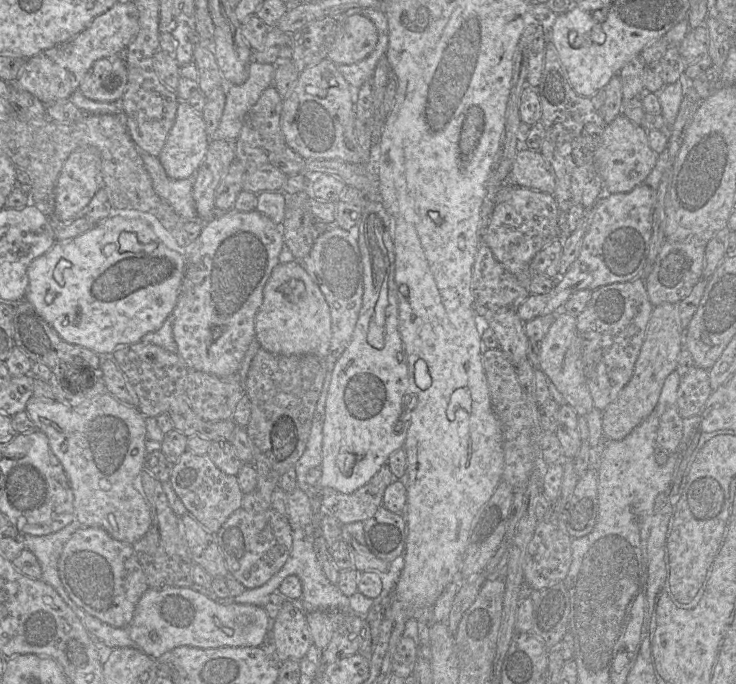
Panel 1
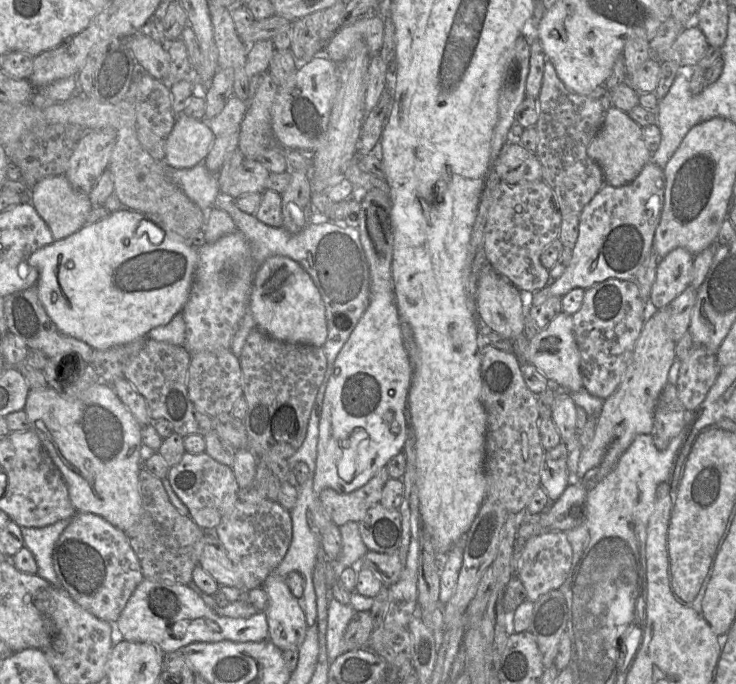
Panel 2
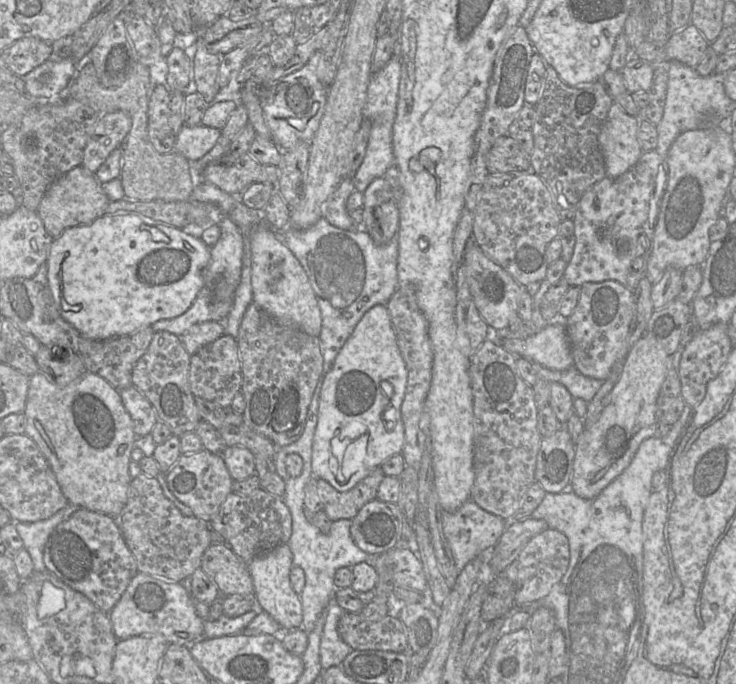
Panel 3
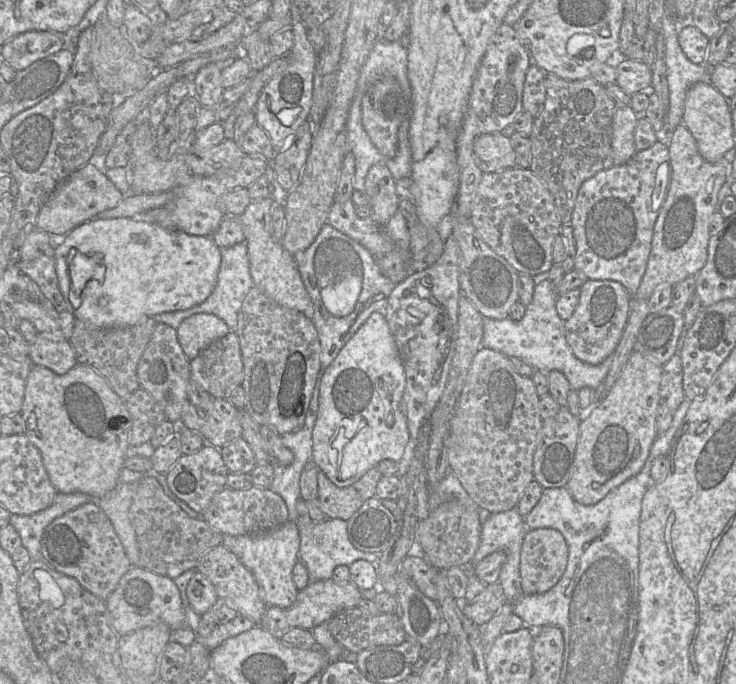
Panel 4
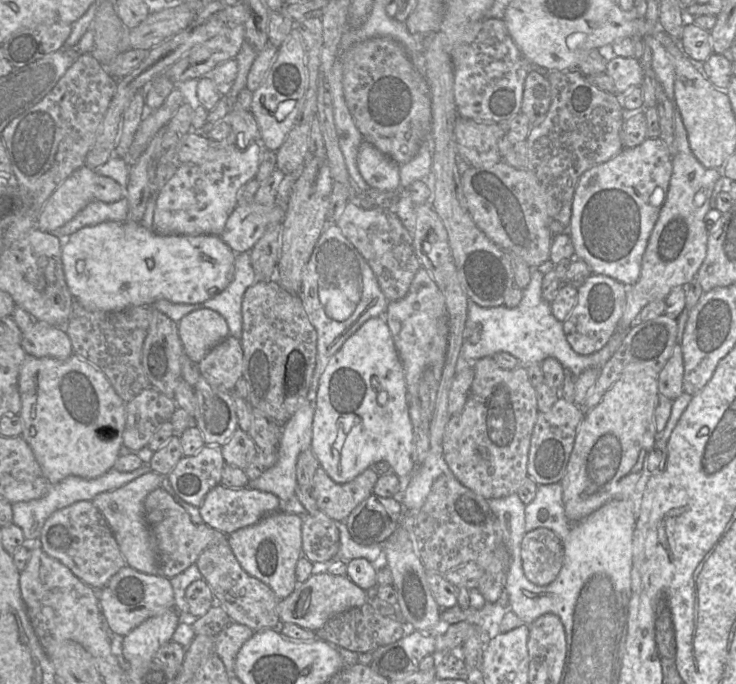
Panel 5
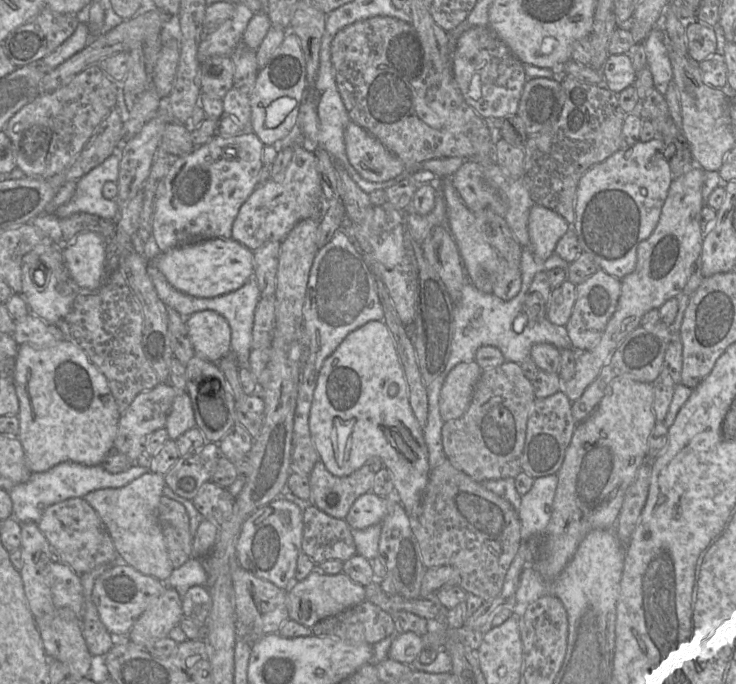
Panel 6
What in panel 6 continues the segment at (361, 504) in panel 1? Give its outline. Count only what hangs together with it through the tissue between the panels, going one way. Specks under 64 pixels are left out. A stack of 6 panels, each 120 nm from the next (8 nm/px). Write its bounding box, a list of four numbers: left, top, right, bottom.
[309,459,375,519]

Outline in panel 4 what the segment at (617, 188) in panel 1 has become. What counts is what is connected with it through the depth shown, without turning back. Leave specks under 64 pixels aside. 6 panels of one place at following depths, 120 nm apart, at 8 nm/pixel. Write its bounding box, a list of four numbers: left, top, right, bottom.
[611,105,638,165]

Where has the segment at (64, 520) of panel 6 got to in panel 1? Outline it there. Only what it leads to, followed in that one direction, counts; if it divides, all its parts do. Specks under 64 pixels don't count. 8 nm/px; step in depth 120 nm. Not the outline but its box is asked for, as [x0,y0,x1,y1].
[58,527,149,628]

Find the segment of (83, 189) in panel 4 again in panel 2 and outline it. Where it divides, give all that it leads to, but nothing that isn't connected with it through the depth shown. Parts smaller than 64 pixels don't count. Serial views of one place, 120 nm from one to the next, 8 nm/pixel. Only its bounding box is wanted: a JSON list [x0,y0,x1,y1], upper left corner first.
[30,174,93,241]

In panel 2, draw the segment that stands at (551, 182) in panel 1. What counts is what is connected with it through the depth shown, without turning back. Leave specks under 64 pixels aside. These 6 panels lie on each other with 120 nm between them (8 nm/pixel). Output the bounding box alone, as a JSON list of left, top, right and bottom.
[494,141,542,183]

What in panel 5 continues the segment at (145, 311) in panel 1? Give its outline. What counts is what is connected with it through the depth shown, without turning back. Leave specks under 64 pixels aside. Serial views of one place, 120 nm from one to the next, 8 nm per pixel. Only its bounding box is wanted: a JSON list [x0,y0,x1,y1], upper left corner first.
[62,221,236,311]

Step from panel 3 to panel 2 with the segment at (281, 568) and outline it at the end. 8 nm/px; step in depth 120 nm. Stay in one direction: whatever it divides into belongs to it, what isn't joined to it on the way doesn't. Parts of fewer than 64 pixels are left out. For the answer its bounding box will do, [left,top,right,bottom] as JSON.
[262,572,308,651]

